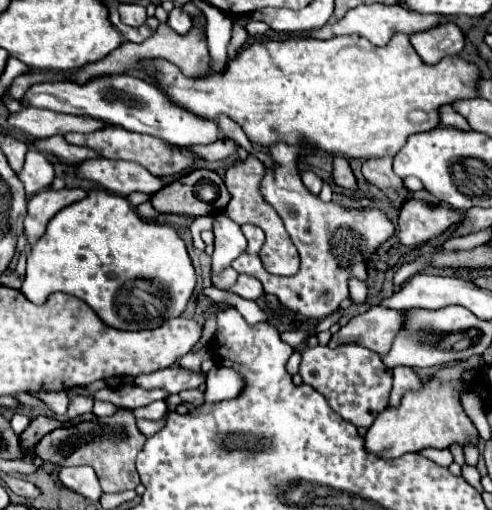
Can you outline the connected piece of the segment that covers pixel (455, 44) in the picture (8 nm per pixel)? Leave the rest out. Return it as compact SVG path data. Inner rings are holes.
M445 22L425 32L411 34L409 38L415 52L427 64L437 64L445 56L459 54L465 46L465 36L453 22Z

